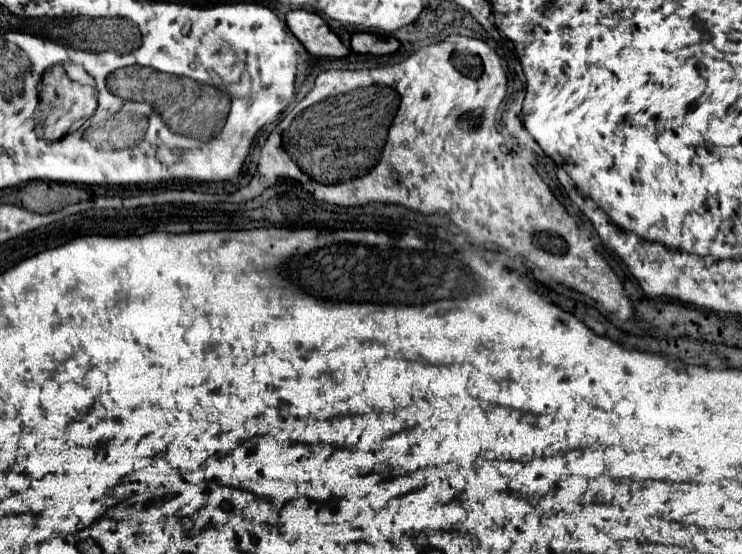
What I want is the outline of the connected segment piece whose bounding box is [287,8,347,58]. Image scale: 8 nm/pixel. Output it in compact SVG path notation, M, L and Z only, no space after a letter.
M301 8L287 12L287 26L311 56L341 58L347 54L343 42L329 30L323 18L311 10Z

